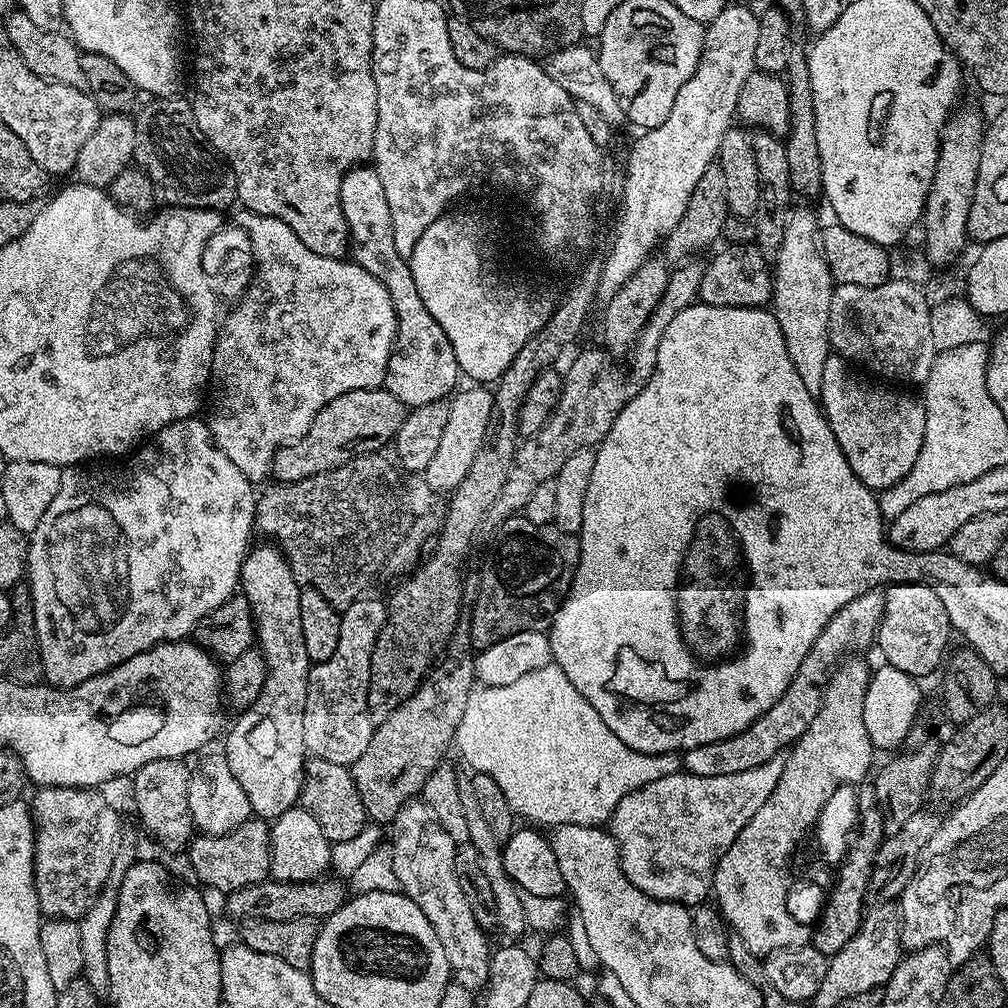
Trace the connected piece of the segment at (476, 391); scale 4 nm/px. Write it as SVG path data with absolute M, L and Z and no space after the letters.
M488 386L468 387L472 388L466 389L465 392L457 391L451 397L452 405L449 403L446 408L448 417L446 427L442 429L442 438L438 442L438 450L434 453L430 466L422 474L422 480L425 480L436 492L451 493L460 485L462 478L466 478L478 454L478 446L482 446L482 438L490 422L493 389Z

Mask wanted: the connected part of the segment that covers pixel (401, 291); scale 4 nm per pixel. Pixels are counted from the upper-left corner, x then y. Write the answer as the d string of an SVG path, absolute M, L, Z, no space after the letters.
M357 166L344 174L340 191L340 205L342 214L348 223L351 259L360 264L362 270L366 270L366 274L374 274L374 278L378 278L378 282L382 282L382 286L386 286L386 290L390 294L390 302L394 302L396 340L392 344L392 353L386 366L383 387L387 388L390 394L394 394L394 398L398 398L401 404L409 409L441 403L445 398L453 395L454 389L457 387L457 385L455 386L456 379L461 379L462 373L454 358L454 346L450 346L450 338L446 338L442 326L438 326L438 322L434 322L430 310L426 310L426 302L422 302L422 294L418 294L418 286L414 286L411 263L402 254L398 254L398 249L394 246L394 226L390 222L390 202L386 202L386 190L382 190L382 178L378 178L375 167Z

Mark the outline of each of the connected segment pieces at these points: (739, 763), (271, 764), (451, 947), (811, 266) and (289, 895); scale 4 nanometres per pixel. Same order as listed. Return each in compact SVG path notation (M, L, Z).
M873 590L854 598L838 614L826 622L822 634L810 646L810 654L802 658L802 666L798 666L798 674L786 686L786 694L762 714L746 730L726 738L722 742L710 742L706 746L686 748L682 753L683 771L694 774L698 778L718 778L721 774L742 774L742 770L754 770L754 766L762 766L762 762L770 762L770 758L781 755L791 749L802 734L806 734L810 722L814 722L824 697L824 688L828 677L832 675L837 664L849 654L860 654L863 648L873 647L876 631L880 629L880 619L884 613L884 592Z
M260 542L257 546L249 547L247 556L244 557L242 566L240 567L240 583L238 585L239 591L250 602L250 610L252 611L252 621L256 624L256 638L255 643L258 645L258 649L261 655L264 656L265 666L267 668L267 676L264 680L264 685L261 688L261 693L258 694L257 700L248 708L243 709L239 713L240 716L232 724L232 729L227 732L223 737L224 748L222 748L222 755L226 758L226 762L230 766L231 773L234 774L234 778L238 778L239 785L242 786L242 790L246 793L246 798L250 798L250 806L253 813L261 820L267 820L269 822L281 816L286 810L297 807L300 791L302 790L302 782L304 781L304 765L306 763L306 749L304 746L304 735L302 734L302 722L304 721L304 707L306 706L306 690L308 689L308 669L310 667L310 661L306 654L306 641L302 639L302 606L300 605L300 589L301 585L294 578L294 574L290 570L288 565L288 558L284 555L283 551L275 543L272 542Z
M413 802L398 810L392 819L390 831L394 873L401 891L411 898L434 926L453 975L468 987L483 985L489 974L492 950L488 948L485 929L478 926L474 912L470 909L464 885L458 882L454 871L457 844L452 840L452 833L445 821L438 819L428 804Z
M793 207L788 213L782 246L774 253L774 275L770 311L782 330L788 360L794 362L796 376L802 378L804 391L819 393L822 366L830 354L830 298L834 281L828 264L820 252L818 223L808 208Z
M271 878L240 888L237 892L227 893L228 912L237 916L240 922L250 920L269 920L270 922L286 922L290 918L310 918L319 921L341 908L346 899L346 884L340 880L307 880L306 882L286 882Z

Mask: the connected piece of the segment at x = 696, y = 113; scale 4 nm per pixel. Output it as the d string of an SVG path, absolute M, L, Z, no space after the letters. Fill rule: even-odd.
M729 3L713 21L704 29L704 52L700 56L694 74L678 90L678 98L674 98L674 106L666 118L656 128L639 133L640 137L632 144L628 152L628 169L624 176L624 209L620 212L620 221L616 224L616 237L612 240L612 249L608 257L603 257L602 274L598 278L597 301L606 302L614 298L614 294L622 288L623 283L653 255L652 252L661 247L662 241L668 237L670 230L678 226L682 214L686 214L686 206L690 202L690 194L694 194L694 186L698 186L702 174L711 164L717 163L722 138L733 127L737 119L736 107L738 94L742 94L742 86L752 72L757 71L754 50L758 50L759 15L751 12L744 4Z

